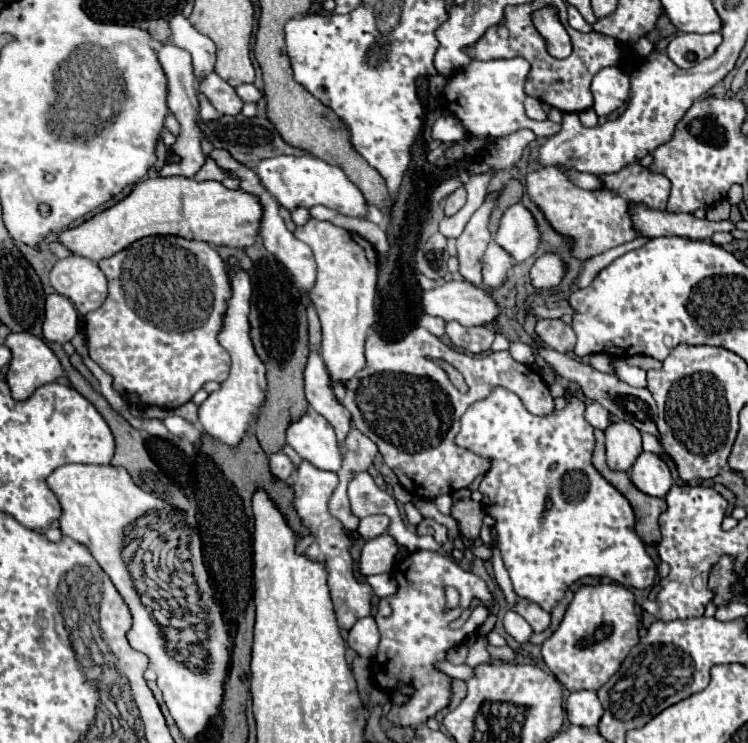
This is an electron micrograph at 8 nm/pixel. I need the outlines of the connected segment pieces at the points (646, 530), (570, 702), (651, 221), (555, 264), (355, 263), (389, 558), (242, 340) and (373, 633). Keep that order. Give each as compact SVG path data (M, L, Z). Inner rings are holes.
M598 429L594 433L596 433L596 451L594 451L592 463L594 463L596 471L630 501L630 505L634 509L634 515L636 515L636 533L638 533L638 537L646 545L660 543L658 517L660 517L662 511L666 511L666 501L640 493L632 485L632 481L628 479L626 473L616 473L616 471L608 469L606 455L604 455L604 433L598 431Z
M576 691L566 699L566 713L572 725L596 727L604 709L596 697L596 691Z
M630 203L632 227L640 237L660 237L664 233L676 233L688 239L710 239L716 231L732 231L732 221L708 221L696 219L692 213L670 213L650 209L640 203Z
M554 253L538 257L530 269L530 277L536 289L556 287L562 281L562 273L564 273L564 263Z
M310 219L306 225L296 227L294 235L310 245L316 259L316 283L310 289L310 301L314 303L322 323L322 357L330 375L332 389L344 387L358 371L366 367L364 341L368 329L376 321L376 251L360 237L340 229L332 223Z
M382 533L366 541L360 557L360 573L374 575L374 573L390 571L396 553L398 553L398 543L388 533Z
M236 271L232 277L232 299L228 301L228 313L224 315L224 329L220 331L220 345L232 357L232 369L228 379L220 385L220 391L210 393L210 397L198 409L198 421L204 433L228 447L238 447L246 431L252 427L252 421L258 419L260 405L264 403L264 363L256 357L252 341L248 337L248 311L251 307L252 282L246 271Z
M364 617L360 619L348 633L348 645L366 659L376 657L376 649L380 643L380 635L378 635L378 627L374 617Z

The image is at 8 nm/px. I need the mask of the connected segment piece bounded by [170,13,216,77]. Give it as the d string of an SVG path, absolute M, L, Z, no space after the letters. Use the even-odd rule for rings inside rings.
M176 13L170 19L170 29L172 29L170 41L192 55L196 77L204 77L204 73L214 71L216 45L212 43L212 39L198 33L182 13Z

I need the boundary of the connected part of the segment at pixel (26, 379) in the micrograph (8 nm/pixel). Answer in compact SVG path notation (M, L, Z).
M10 333L6 337L6 347L12 351L12 359L6 373L6 383L10 387L12 399L26 401L38 387L46 383L54 383L58 377L64 375L64 369L58 361L58 357L52 353L52 349L38 337L30 333Z

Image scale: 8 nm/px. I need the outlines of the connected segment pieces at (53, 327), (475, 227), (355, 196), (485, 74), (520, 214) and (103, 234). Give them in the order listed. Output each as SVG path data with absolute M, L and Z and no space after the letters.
M58 293L48 295L46 299L46 319L44 319L44 337L48 341L66 343L78 333L78 311L76 307Z
M498 193L486 197L484 205L470 217L466 229L456 239L460 275L476 287L482 287L482 255L492 241L492 235L488 231L488 219L492 209L496 207L496 197Z
M280 155L280 157L262 159L256 163L256 173L260 181L264 181L262 185L274 197L278 197L280 207L288 209L290 213L298 207L310 209L314 205L326 205L330 209L336 209L342 215L362 217L368 209L368 205L364 205L364 197L360 189L356 189L356 185L352 185L348 177L344 177L344 171L314 155L298 155L298 157Z
M522 57L514 59L492 59L492 61L470 61L460 71L456 71L442 95L446 99L446 109L460 119L466 139L450 143L444 157L448 161L460 161L466 157L476 157L486 151L486 147L506 135L516 133L518 129L532 129L538 137L550 137L562 129L560 123L552 121L532 121L524 113L524 81L530 73L530 63Z
M520 203L512 205L502 215L494 241L514 259L514 263L530 259L540 243L540 233L532 213Z
M156 177L140 181L132 193L114 207L60 233L60 241L74 255L82 255L92 261L112 257L134 241L150 235L176 235L206 241L210 245L250 247L258 235L256 217L260 217L256 197L248 197L248 193L240 193L240 189L230 191L218 181L198 183L186 177Z

